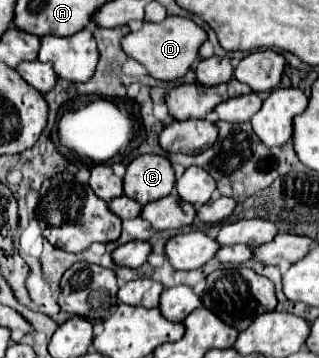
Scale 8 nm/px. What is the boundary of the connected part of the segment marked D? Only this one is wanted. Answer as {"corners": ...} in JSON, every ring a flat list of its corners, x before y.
{"corners":[[167,16,163,22,157,24,143,22,143,26,137,32,129,32,121,40,121,44,127,56,141,62,153,78,163,82,173,82,173,80,181,80,189,72,191,64,199,58,199,48,205,40,207,40,207,32,193,20,183,16]]}

